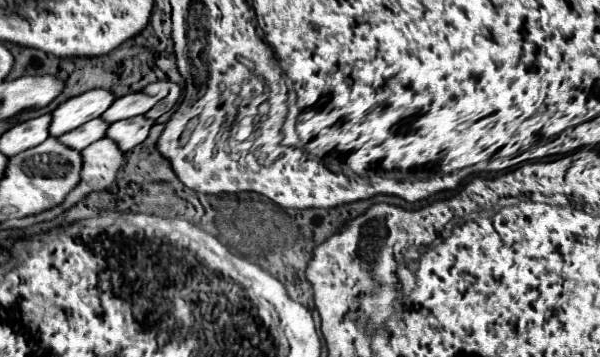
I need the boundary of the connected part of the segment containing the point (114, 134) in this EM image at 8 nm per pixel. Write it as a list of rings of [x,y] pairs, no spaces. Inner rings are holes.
[[[145,116],[119,120],[119,122],[109,124],[107,138],[111,138],[121,152],[127,152],[147,138],[151,124],[153,124],[153,120],[147,120]]]

